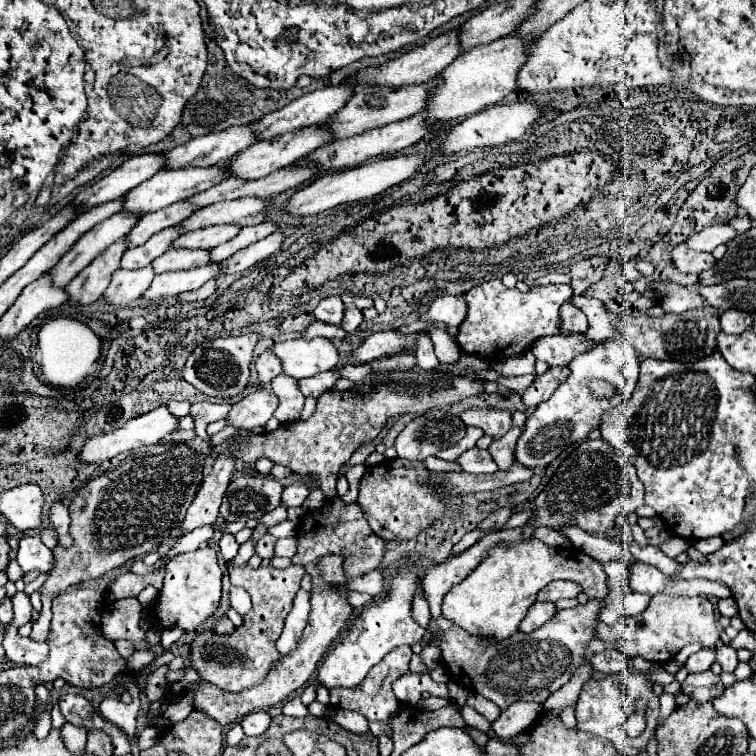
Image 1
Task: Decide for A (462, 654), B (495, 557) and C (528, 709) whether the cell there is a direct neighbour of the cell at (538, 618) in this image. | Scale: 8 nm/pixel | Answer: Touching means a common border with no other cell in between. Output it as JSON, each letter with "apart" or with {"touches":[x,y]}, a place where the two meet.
{"A":{"touches":[540,626]},"B":{"touches":[525,615]},"C":"apart"}

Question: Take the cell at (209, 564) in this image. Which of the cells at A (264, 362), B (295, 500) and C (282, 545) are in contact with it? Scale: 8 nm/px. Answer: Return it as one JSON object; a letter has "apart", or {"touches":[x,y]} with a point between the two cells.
{"A":"apart","B":"apart","C":"apart"}

